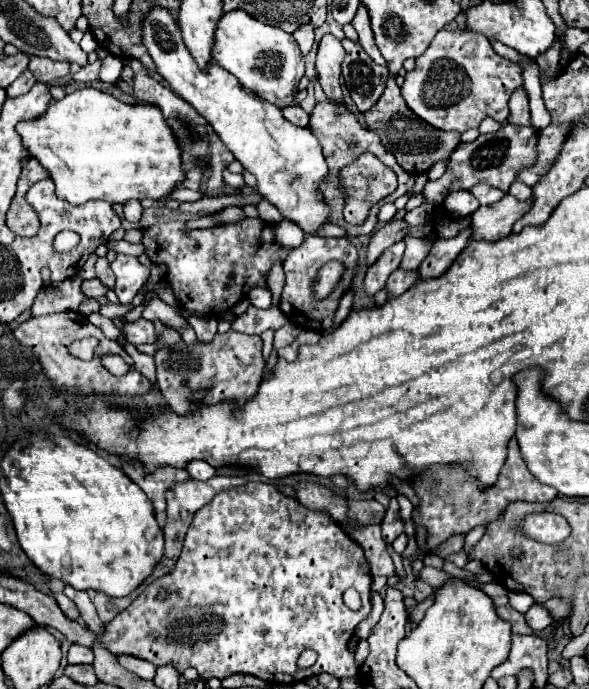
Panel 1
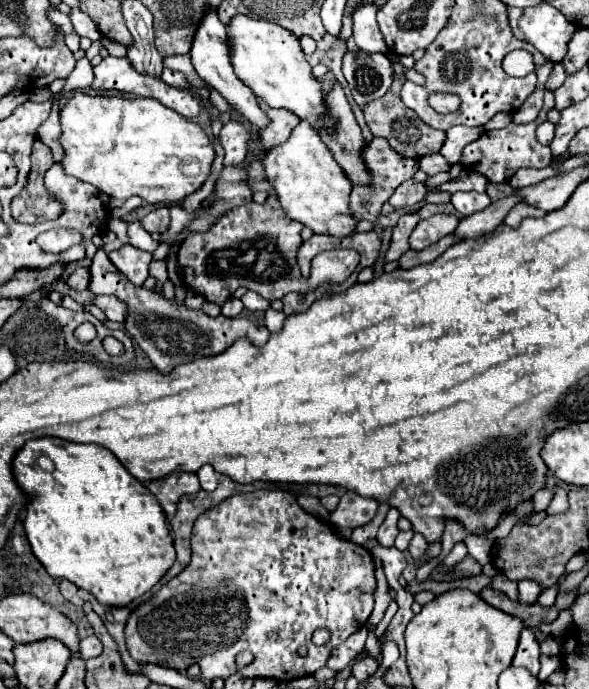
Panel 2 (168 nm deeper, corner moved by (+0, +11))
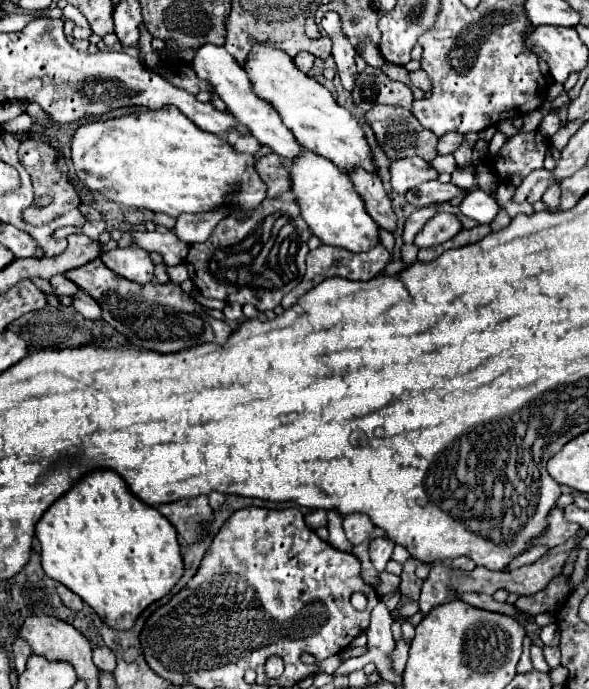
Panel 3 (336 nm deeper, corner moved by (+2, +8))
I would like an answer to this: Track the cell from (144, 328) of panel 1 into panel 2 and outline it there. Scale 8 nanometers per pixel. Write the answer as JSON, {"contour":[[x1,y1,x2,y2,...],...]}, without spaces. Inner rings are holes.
{"contour":[[102,295,102,297,94,297,92,301,98,309,104,311,104,315,108,317,108,321,116,321,116,323,122,323,124,317,126,317,126,305,122,301,118,301,116,297,110,297,110,295]]}

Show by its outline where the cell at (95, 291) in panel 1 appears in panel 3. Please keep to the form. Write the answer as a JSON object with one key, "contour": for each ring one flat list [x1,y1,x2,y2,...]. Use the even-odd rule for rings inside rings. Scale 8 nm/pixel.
{"contour":[[54,276,54,280,50,280,50,286,56,296,64,296,64,294,72,296,74,292,78,292,78,286,74,286,74,282,68,280,66,276]]}

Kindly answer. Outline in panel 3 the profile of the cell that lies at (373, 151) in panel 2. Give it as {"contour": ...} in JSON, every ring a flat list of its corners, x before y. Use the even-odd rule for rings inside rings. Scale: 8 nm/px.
{"contour":[[406,158,406,160,394,160,390,164,390,182,394,192,404,194,410,188,416,188,422,182,436,180,436,172,430,168,426,160,418,158]]}

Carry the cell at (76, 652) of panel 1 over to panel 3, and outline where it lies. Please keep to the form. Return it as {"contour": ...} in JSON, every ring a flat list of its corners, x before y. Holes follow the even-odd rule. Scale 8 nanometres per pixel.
{"contour":[[98,646,98,648,94,648,92,650,92,658,94,658,94,664,96,664,96,668,98,670,114,670,114,666,116,666,116,658,114,658,114,654,106,648,106,646]]}

